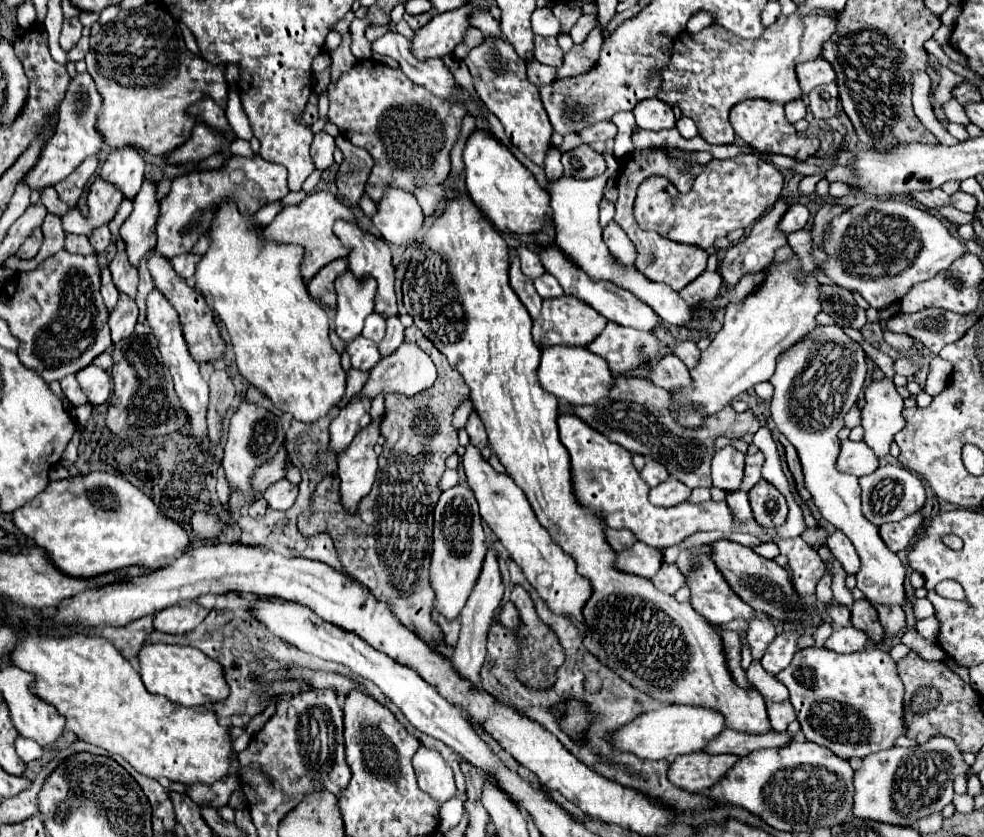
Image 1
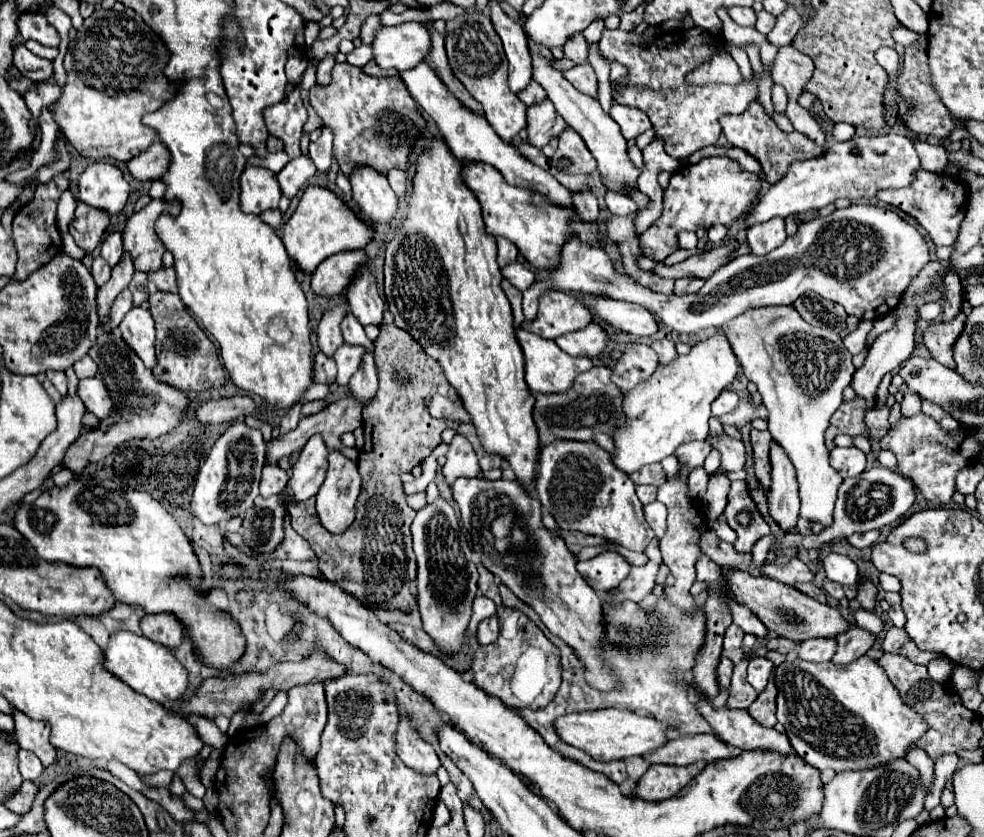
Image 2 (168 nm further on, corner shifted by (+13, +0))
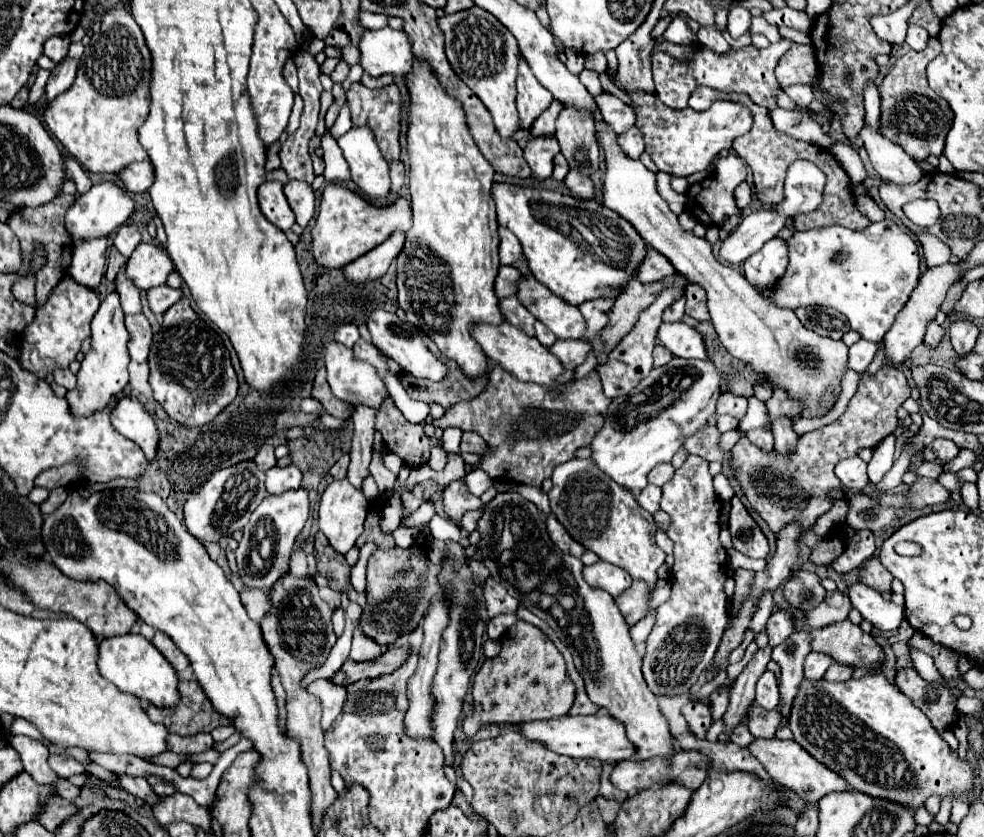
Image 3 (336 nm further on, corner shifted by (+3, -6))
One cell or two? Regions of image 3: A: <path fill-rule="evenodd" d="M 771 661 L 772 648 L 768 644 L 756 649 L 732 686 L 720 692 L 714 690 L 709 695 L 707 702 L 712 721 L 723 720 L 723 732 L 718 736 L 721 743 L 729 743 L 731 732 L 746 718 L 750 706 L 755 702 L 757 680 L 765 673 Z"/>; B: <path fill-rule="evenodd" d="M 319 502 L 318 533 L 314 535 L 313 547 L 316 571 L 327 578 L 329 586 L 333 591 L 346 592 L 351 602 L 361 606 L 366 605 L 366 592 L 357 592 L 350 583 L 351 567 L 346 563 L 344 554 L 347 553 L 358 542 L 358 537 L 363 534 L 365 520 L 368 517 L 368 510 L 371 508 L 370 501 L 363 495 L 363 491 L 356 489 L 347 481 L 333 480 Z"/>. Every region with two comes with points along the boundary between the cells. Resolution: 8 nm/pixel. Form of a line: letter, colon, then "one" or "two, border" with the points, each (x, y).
A: two, border (732, 686), (728, 695), (728, 705), (722, 714), (722, 718)
B: two, border (320, 530), (328, 543), (337, 552), (343, 554)

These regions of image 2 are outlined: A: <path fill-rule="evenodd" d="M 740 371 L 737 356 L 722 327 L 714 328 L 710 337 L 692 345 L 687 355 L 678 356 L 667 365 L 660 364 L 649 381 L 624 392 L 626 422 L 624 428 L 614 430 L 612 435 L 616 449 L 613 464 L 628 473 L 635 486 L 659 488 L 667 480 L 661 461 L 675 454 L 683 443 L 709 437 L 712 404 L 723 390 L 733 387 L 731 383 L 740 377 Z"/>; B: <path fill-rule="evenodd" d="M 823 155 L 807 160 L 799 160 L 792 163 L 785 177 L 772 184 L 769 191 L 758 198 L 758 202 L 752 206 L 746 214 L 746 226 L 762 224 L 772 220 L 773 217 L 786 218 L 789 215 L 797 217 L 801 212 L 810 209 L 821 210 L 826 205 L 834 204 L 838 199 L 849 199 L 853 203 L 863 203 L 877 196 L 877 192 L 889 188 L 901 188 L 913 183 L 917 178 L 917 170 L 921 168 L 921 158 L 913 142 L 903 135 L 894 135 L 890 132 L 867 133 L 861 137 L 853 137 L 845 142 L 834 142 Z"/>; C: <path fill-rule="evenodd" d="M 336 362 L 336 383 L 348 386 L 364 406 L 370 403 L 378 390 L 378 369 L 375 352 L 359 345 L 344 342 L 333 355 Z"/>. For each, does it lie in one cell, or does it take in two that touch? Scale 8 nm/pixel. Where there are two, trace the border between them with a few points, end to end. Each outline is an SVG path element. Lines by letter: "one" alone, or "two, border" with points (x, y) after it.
A: two, border (660, 462), (644, 464), (629, 474)
B: one
C: two, border (366, 350), (361, 356), (359, 366), (350, 377), (348, 385)

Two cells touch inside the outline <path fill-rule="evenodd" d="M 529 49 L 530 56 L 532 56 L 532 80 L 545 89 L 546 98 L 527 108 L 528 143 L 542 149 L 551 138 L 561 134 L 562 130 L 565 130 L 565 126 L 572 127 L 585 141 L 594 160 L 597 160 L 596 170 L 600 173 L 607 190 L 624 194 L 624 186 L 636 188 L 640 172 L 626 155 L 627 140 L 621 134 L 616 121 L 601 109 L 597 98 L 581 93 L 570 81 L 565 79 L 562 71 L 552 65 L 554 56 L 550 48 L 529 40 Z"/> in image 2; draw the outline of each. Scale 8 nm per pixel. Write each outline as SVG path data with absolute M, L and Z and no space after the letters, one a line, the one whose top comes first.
M529 40L529 49L530 56L532 56L532 80L545 89L546 98L551 100L557 113L565 119L567 126L577 131L585 141L587 149L593 154L594 160L597 160L596 170L600 173L605 188L622 194L624 194L624 186L636 188L640 172L626 155L627 140L621 134L616 121L601 109L597 98L581 93L570 81L565 79L562 71L552 65L554 56L550 48Z
M549 98L527 108L528 143L542 149L553 137L565 130L567 123L553 106Z

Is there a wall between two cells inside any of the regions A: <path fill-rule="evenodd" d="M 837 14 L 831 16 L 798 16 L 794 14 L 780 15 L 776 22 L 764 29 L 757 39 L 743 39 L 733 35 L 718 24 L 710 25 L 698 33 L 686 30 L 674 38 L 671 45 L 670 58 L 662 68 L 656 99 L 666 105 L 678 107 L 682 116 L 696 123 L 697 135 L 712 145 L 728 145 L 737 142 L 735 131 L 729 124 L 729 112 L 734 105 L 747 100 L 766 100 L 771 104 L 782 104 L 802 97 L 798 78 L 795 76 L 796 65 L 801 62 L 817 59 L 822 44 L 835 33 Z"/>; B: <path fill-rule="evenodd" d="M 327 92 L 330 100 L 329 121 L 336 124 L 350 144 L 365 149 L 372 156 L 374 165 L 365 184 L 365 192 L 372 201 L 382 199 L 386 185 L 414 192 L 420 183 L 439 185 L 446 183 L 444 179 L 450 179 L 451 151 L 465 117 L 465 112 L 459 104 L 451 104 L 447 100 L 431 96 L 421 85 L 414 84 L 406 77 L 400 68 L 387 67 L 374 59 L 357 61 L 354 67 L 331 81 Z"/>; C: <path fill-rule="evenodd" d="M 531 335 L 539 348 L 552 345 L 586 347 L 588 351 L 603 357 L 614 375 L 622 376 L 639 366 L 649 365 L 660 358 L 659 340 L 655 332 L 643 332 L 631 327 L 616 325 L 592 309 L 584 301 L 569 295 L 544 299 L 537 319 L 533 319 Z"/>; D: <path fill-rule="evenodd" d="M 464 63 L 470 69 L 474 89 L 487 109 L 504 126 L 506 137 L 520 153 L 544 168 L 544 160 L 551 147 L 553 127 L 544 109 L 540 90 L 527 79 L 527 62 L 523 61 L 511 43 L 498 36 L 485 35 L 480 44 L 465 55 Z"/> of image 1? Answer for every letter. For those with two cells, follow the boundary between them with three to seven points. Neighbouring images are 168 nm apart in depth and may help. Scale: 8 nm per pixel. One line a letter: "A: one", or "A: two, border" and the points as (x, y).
A: one
B: one
C: two, border (608, 321), (602, 330), (585, 346)
D: one

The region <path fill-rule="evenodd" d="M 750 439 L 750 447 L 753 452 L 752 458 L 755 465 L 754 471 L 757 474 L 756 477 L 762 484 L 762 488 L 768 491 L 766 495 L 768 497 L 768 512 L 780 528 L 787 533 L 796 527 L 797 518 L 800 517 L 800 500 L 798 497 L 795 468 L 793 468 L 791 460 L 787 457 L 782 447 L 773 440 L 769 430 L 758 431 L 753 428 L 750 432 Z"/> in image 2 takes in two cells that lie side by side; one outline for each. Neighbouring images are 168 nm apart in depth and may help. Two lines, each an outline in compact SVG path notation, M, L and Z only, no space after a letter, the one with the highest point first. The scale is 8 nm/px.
M754 429L750 432L750 447L753 452L754 471L757 474L759 482L762 484L762 488L766 491L770 491L772 481L770 472L772 467L770 464L770 450L773 437L769 430L758 431Z
M776 441L771 442L771 489L767 493L768 512L786 533L797 525L800 500L796 471L787 454Z

